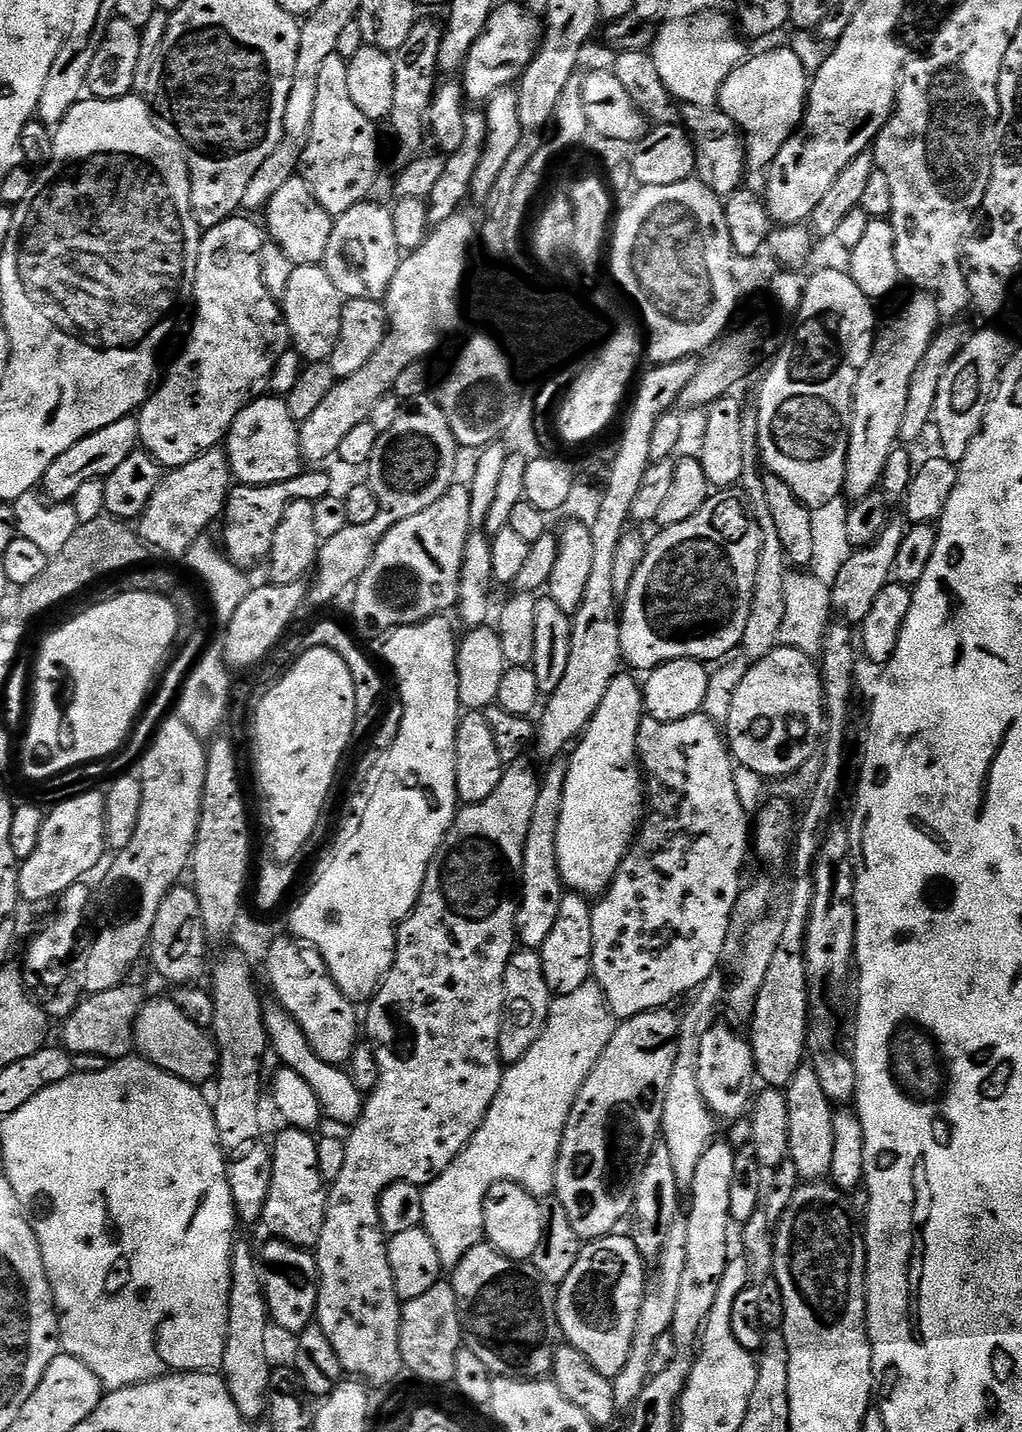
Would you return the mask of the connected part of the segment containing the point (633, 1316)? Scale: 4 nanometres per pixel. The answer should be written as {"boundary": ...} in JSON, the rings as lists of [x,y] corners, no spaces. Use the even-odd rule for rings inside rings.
{"boundary":[[[613,1234],[589,1240],[581,1247],[574,1270],[558,1285],[554,1311],[563,1339],[590,1358],[598,1374],[613,1378],[629,1357],[639,1311],[642,1310],[646,1262],[631,1235]]]}

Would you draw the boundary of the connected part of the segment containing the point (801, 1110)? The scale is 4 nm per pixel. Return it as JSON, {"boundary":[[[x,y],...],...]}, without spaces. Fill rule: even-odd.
{"boundary":[[[802,1066],[789,1082],[784,1097],[790,1110],[790,1150],[788,1159],[798,1166],[801,1181],[820,1182],[830,1177],[830,1161],[834,1155],[834,1105],[826,1098],[811,1066]]]}

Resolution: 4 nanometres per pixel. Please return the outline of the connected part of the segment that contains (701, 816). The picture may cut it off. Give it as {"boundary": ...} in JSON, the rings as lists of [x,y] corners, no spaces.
{"boundary":[[[703,714],[687,716],[674,722],[662,722],[645,718],[640,721],[636,755],[642,769],[642,780],[646,785],[646,811],[642,816],[642,823],[633,839],[632,847],[622,858],[618,870],[614,874],[611,886],[603,896],[591,905],[592,929],[594,930],[594,954],[592,955],[592,975],[594,982],[602,991],[608,1006],[617,1021],[628,1020],[643,1012],[655,1008],[667,1008],[679,996],[687,992],[695,993],[707,980],[713,979],[714,971],[720,964],[720,955],[728,944],[728,930],[733,927],[731,911],[734,910],[735,900],[742,891],[740,871],[744,868],[744,859],[750,856],[750,816],[744,811],[738,800],[738,793],[734,786],[734,757],[726,743],[725,737],[718,729],[717,721]]]}

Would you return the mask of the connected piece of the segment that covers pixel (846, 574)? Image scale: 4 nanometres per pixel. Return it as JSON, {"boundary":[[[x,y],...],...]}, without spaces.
{"boundary":[[[889,519],[888,525],[881,530],[879,538],[868,548],[855,549],[852,557],[846,561],[846,566],[842,566],[838,578],[834,578],[830,589],[832,594],[831,611],[843,623],[849,626],[860,626],[870,610],[872,610],[882,588],[890,583],[895,559],[898,556],[898,548],[902,545],[905,531],[906,524],[903,519]]]}

